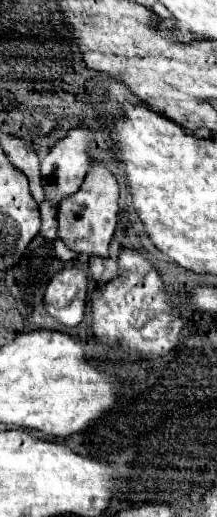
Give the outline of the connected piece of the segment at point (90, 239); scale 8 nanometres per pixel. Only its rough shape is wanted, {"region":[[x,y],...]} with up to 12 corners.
{"region":[[93,164],[57,210],[59,240],[79,260],[107,258],[119,186]]}

